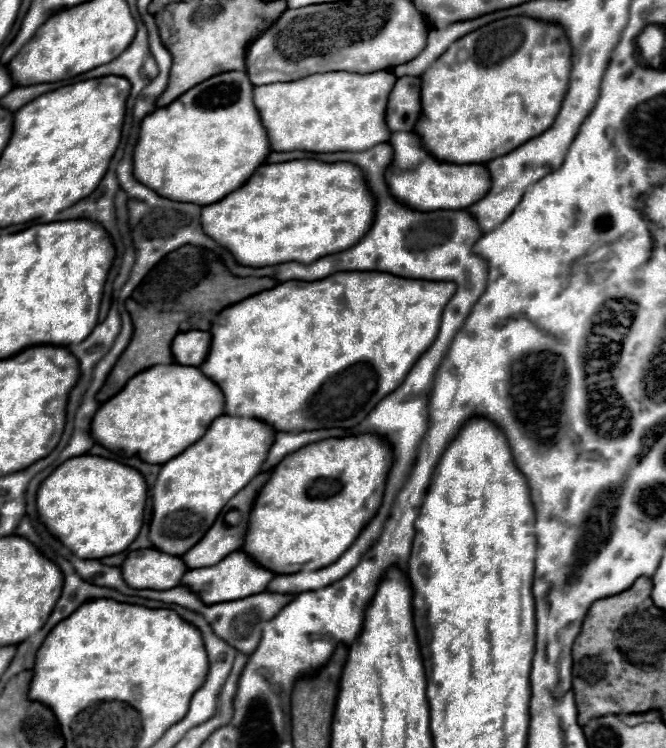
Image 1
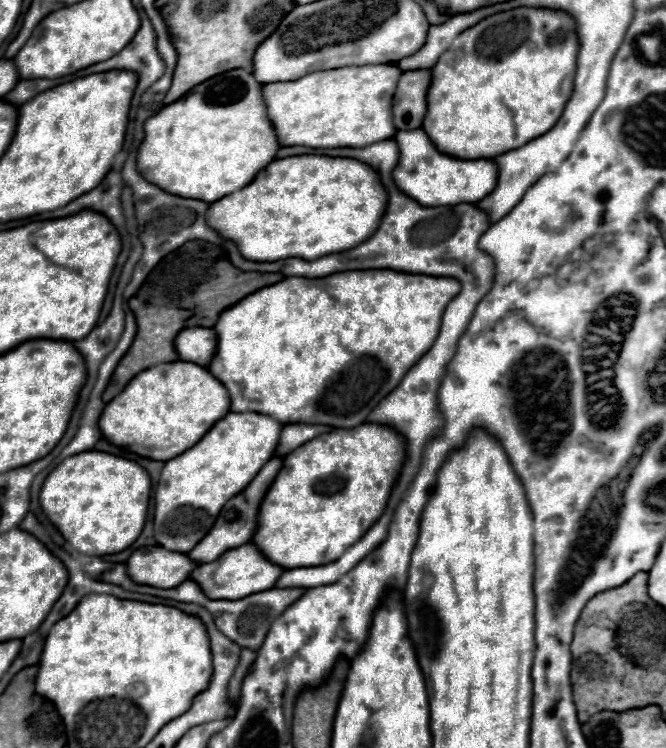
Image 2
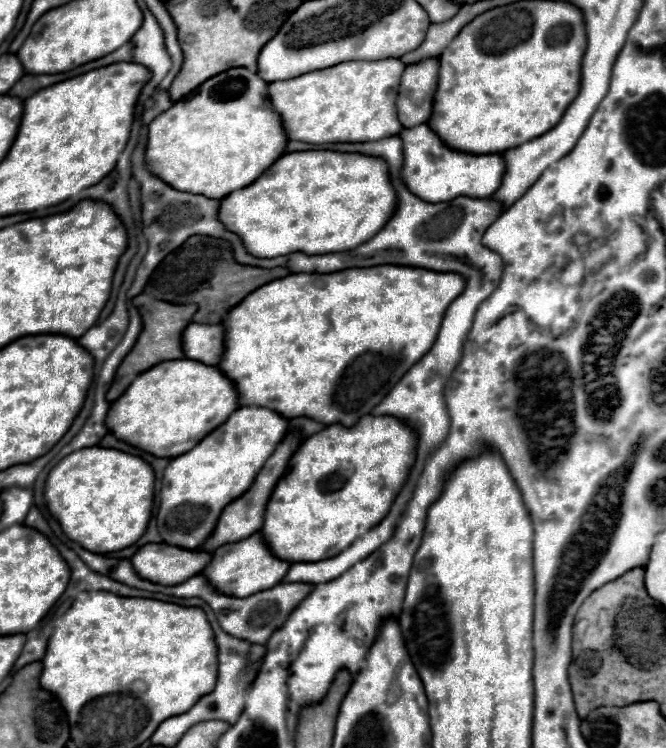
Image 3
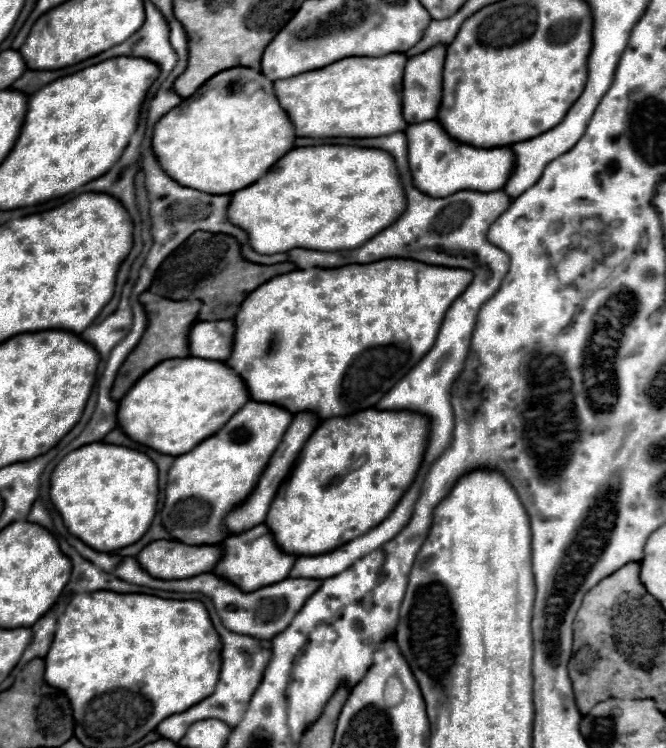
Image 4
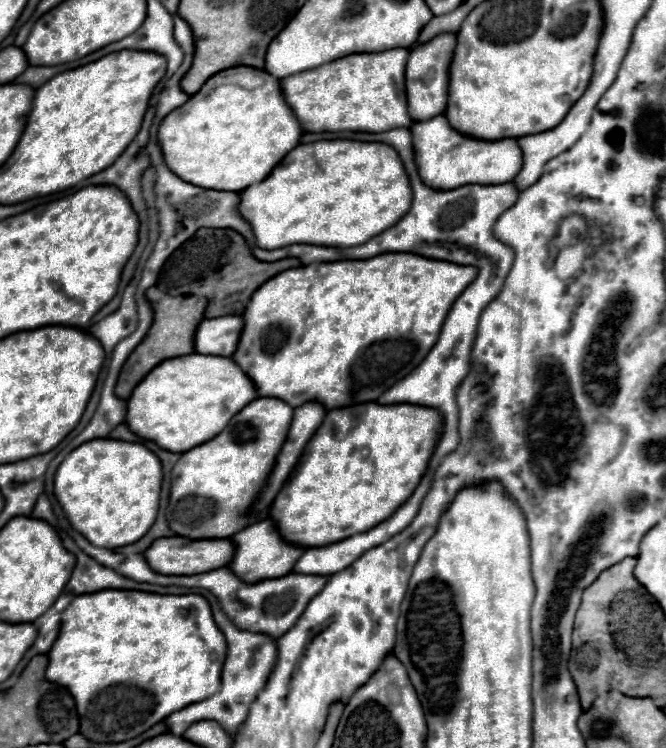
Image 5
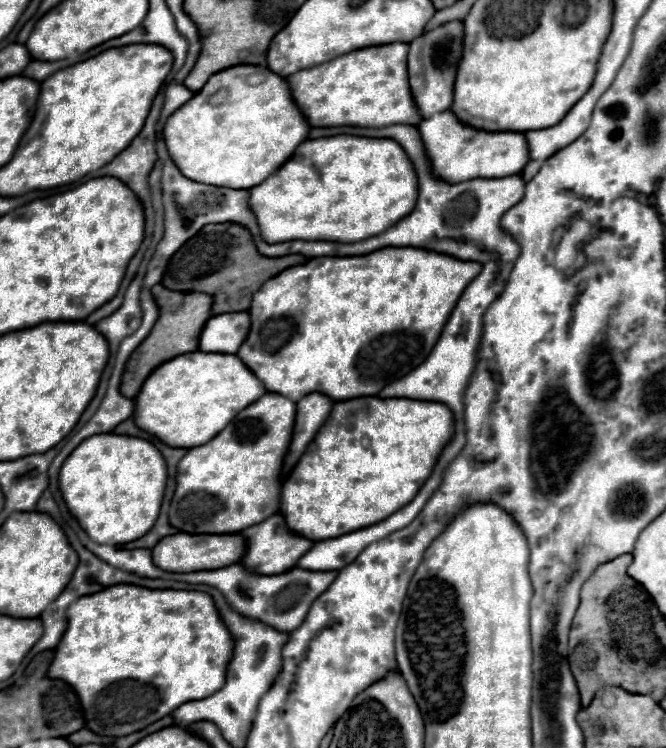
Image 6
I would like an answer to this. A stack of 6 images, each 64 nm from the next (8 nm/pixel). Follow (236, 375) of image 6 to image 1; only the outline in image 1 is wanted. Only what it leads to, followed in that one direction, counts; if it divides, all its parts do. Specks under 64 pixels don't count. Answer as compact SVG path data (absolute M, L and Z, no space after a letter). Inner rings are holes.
M168 364L158 368L148 368L146 372L140 372L134 376L134 380L128 380L128 384L112 396L108 402L100 404L92 418L92 438L102 444L108 450L124 450L128 456L138 456L142 462L148 464L164 464L166 460L178 456L182 448L188 448L206 432L210 422L222 414L222 392L218 390L212 380L202 376L202 372L194 366L180 366L180 364Z

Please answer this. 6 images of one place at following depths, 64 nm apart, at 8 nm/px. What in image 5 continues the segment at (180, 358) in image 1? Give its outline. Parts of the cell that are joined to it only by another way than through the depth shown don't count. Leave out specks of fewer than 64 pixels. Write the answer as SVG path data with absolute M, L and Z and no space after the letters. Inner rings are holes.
M220 316L202 320L194 334L194 352L204 356L232 356L242 332L242 316Z

